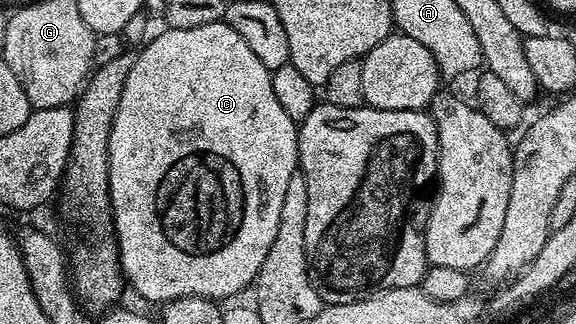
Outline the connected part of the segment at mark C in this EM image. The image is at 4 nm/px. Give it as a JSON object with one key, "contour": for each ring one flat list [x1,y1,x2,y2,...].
{"contour":[[222,22,218,24,206,24,205,26,197,26,196,28,172,28,168,27,167,32,163,32,160,36,152,35,138,49,135,61,133,62,133,70,129,70,129,78,125,78,123,89,121,90,121,102,117,106,117,114,115,121,111,124,111,134,109,136,109,146,107,147,107,161,109,162,109,195,111,198,110,219,115,219,115,229,113,235,116,244,119,245,119,264,123,268,123,275,126,283,135,287,135,292,143,300,152,300,156,306,162,306,169,300,186,300,188,298,198,298,201,300,214,300,216,302,224,302,230,296,235,296,238,292,243,292,252,287,255,283,255,276,261,270,261,262,265,262,265,254,269,254,269,246,273,246,273,238,277,238,277,222,281,222,281,202,285,198,285,190,289,186,289,178,293,178,297,174,297,165,299,162,299,129,297,121,289,118,289,114,285,114,285,110,281,110,281,102,277,102,277,96,273,94,273,82,271,81,271,73,268,68,261,66,261,62,257,58,257,54,253,54,253,50,249,50,249,46,245,46,245,41,241,39,241,34,237,34,237,30,233,30,227,24]]}

